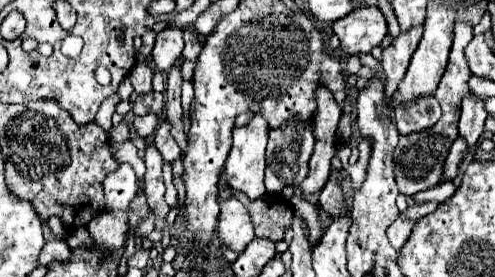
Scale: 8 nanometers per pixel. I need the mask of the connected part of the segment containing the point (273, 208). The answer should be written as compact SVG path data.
M227 187L227 193L231 197L237 197L241 203L247 205L247 209L249 209L249 213L253 217L257 237L269 237L269 239L281 241L285 231L293 225L295 211L293 211L291 203L285 201L283 195L265 193L259 199L251 201L245 195L239 195L239 191L235 191L231 187Z

